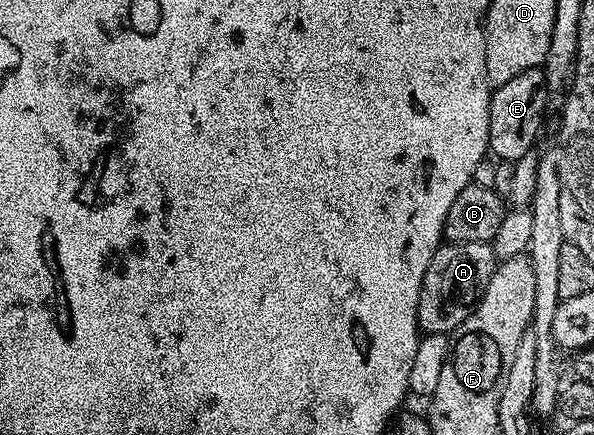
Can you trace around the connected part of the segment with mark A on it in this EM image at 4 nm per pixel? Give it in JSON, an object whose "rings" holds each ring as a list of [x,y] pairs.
{"rings":[[[489,241],[480,243],[443,243],[432,255],[428,271],[424,271],[424,283],[418,300],[418,328],[423,334],[453,334],[468,319],[475,305],[492,279],[496,258],[494,246]]]}

